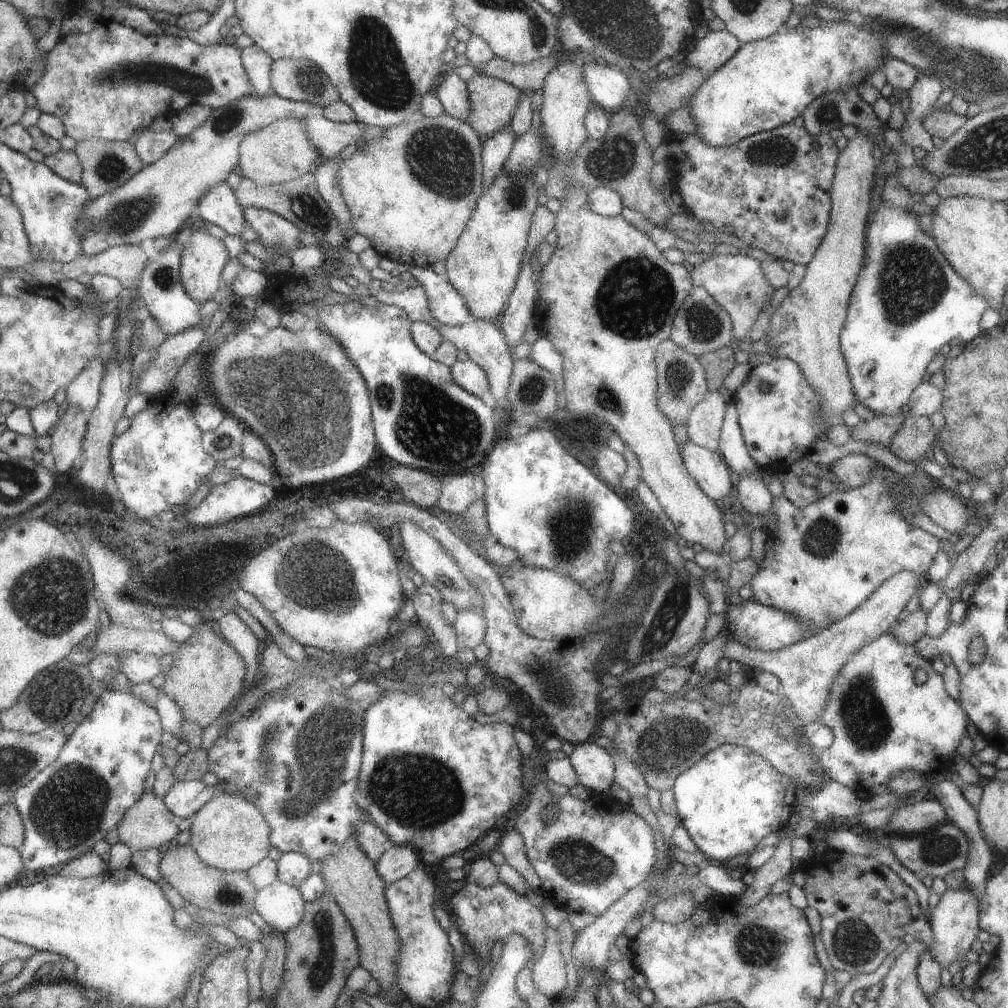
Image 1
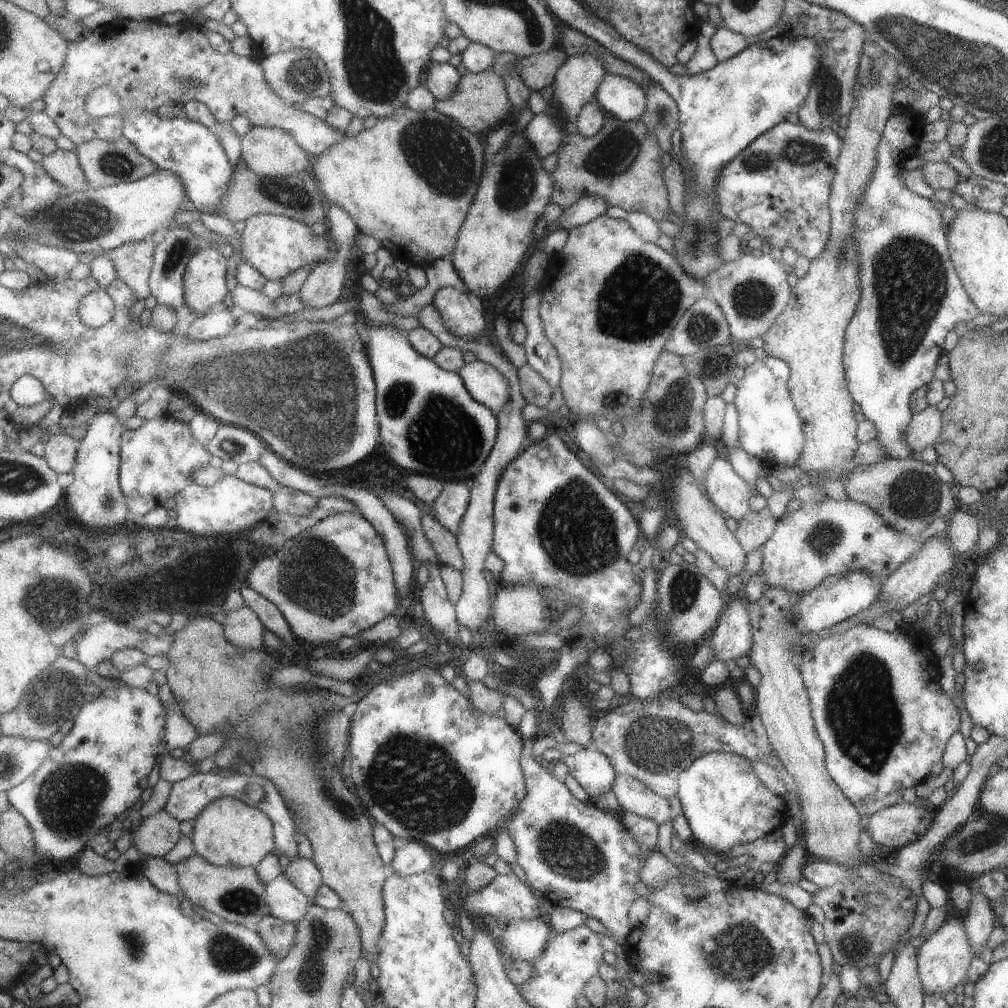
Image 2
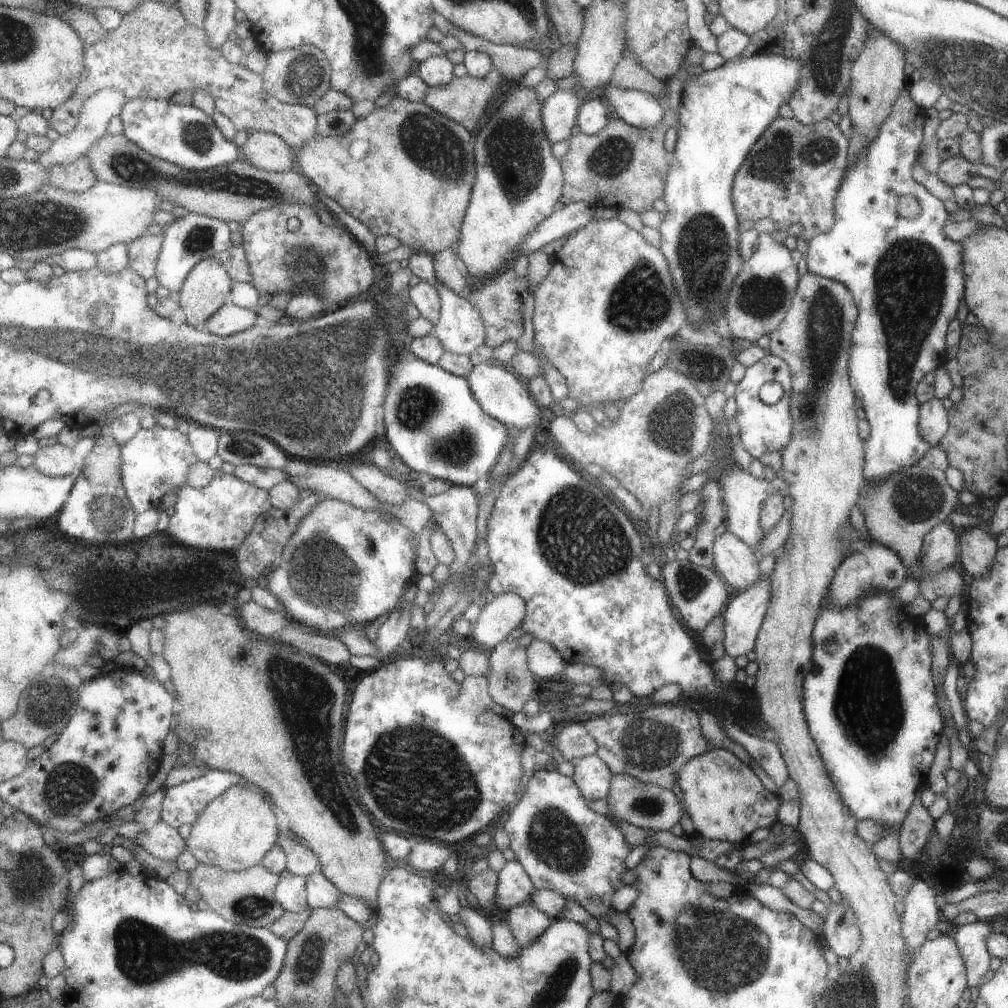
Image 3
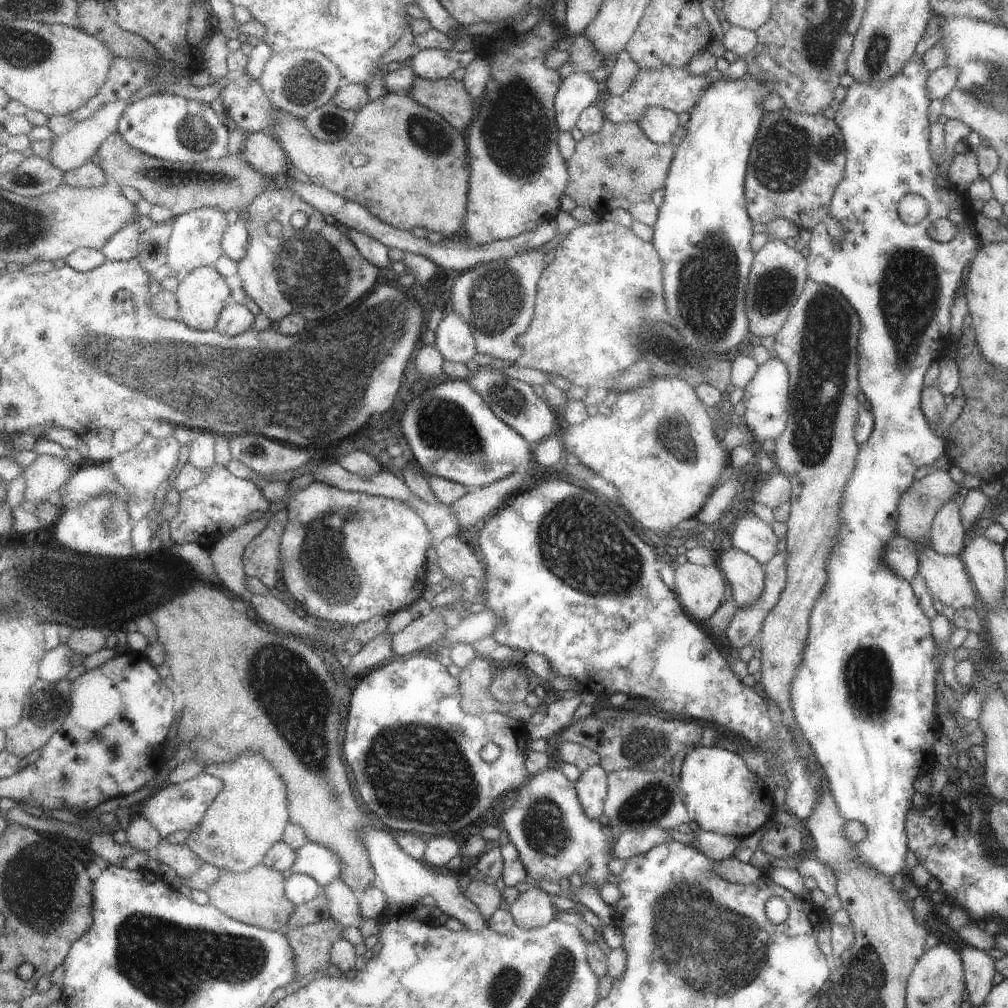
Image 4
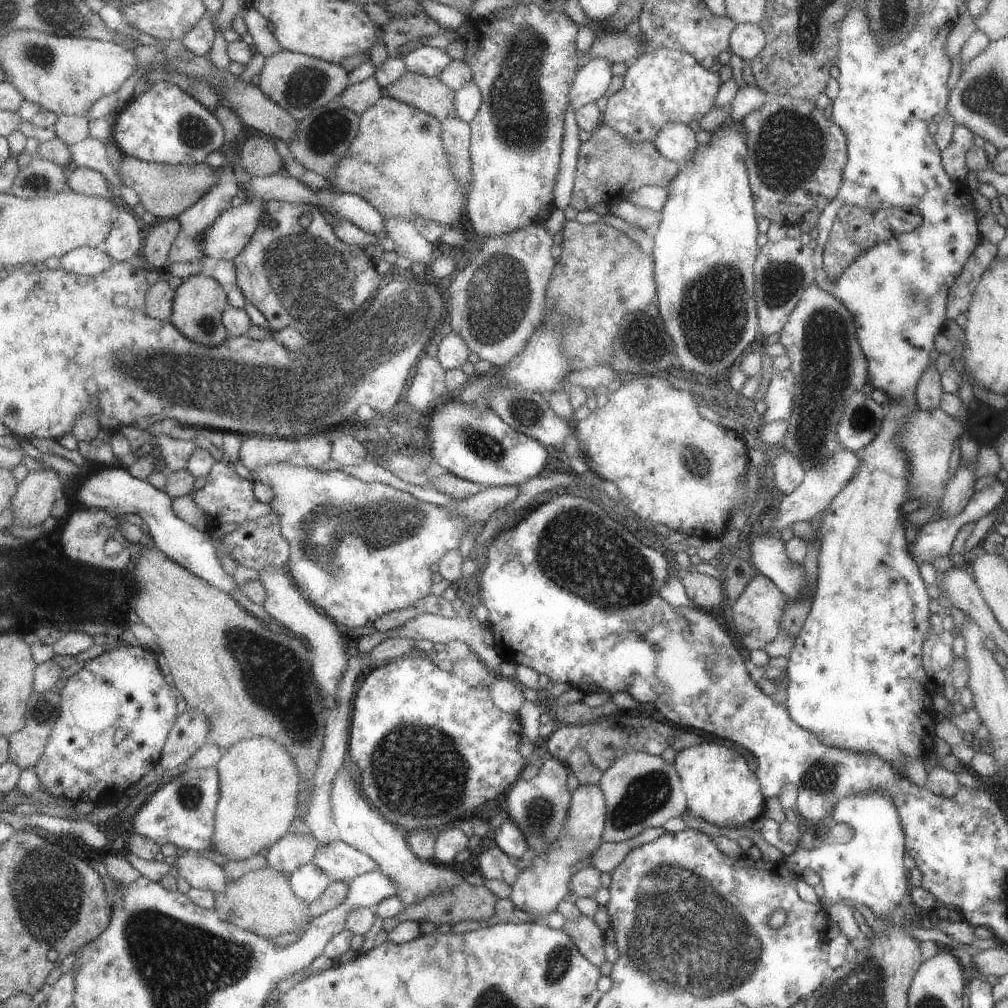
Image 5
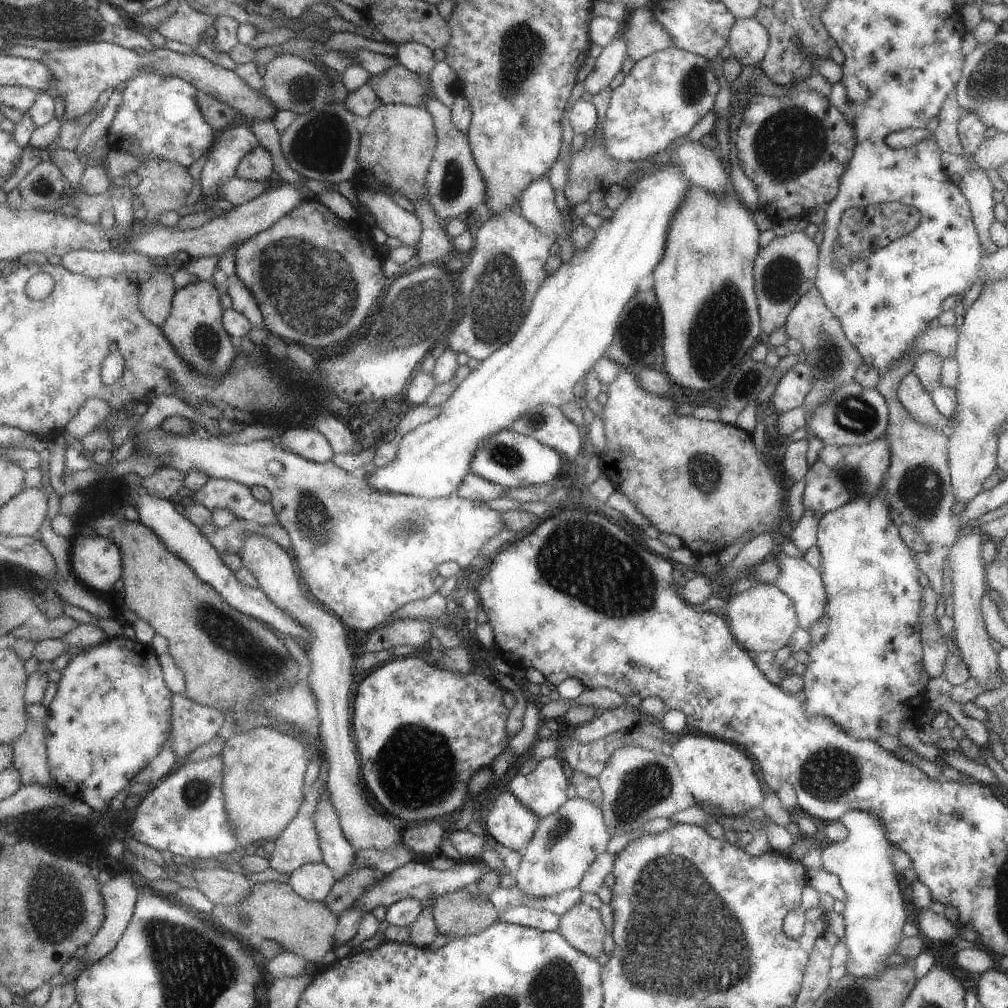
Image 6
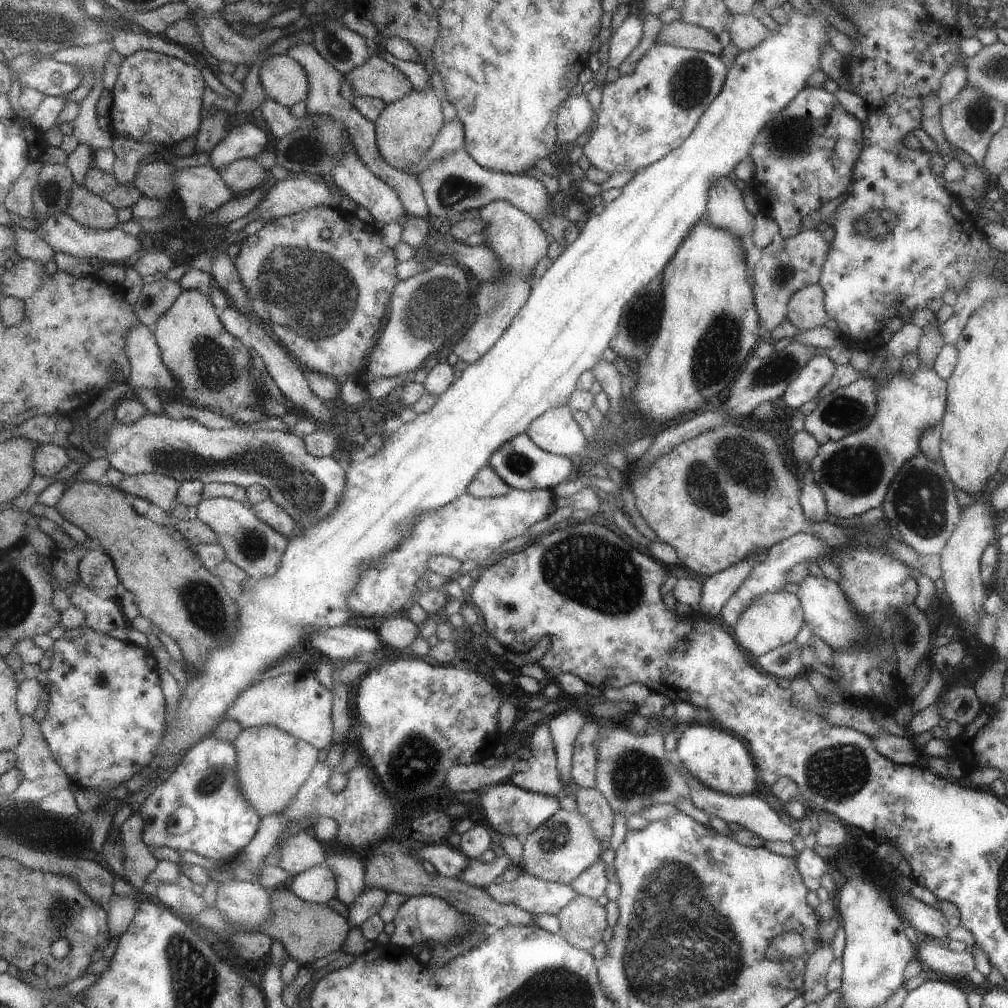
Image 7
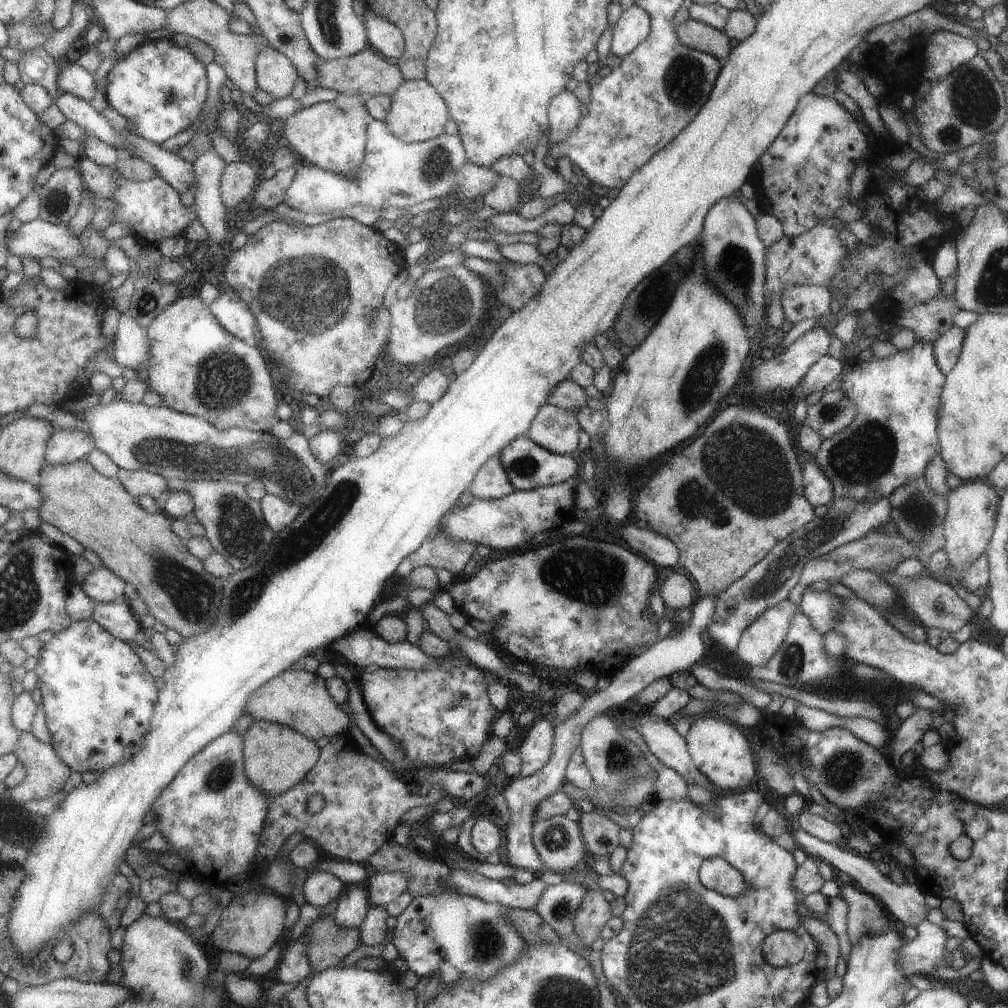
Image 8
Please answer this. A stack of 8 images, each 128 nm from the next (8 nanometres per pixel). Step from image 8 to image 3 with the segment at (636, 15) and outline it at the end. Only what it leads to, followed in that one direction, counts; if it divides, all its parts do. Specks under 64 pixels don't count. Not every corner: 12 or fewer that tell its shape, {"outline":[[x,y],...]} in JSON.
{"outline":[[556,89],[541,106],[545,138],[565,140],[584,97]]}

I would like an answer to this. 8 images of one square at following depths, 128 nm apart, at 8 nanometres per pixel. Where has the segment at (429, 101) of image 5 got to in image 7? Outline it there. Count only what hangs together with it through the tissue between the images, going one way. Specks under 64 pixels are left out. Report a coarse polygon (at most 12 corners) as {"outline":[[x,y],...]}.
{"outline":[[379,55],[347,72],[355,99],[389,104],[414,90],[410,79]]}

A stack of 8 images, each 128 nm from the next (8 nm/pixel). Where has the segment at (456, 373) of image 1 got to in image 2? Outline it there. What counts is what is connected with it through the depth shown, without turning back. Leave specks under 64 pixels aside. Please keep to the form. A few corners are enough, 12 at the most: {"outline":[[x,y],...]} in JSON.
{"outline":[[479,359],[458,372],[489,410],[509,404],[507,378]]}

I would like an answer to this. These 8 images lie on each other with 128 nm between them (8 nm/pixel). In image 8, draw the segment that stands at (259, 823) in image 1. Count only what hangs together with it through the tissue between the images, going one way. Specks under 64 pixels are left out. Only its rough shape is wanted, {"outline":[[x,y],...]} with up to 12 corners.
{"outline":[[271,720],[245,734],[247,776],[269,799],[298,786],[322,749]]}

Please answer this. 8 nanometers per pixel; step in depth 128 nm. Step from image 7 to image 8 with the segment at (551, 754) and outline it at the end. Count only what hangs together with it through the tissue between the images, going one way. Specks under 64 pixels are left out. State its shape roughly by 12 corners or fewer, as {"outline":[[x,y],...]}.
{"outline":[[547,720],[531,724],[515,754],[518,777],[531,777],[549,760],[553,727]]}

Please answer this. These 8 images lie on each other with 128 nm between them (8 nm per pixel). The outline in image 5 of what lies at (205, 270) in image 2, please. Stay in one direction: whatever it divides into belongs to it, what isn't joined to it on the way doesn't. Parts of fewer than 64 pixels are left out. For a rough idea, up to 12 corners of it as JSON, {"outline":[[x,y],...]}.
{"outline":[[202,272],[176,288],[170,322],[192,341],[221,345],[230,306]]}

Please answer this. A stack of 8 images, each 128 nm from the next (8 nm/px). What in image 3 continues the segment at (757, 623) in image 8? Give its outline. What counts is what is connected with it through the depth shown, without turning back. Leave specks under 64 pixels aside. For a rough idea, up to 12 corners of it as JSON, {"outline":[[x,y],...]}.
{"outline":[[727,531],[712,540],[716,574],[730,596],[759,578],[750,546]]}

